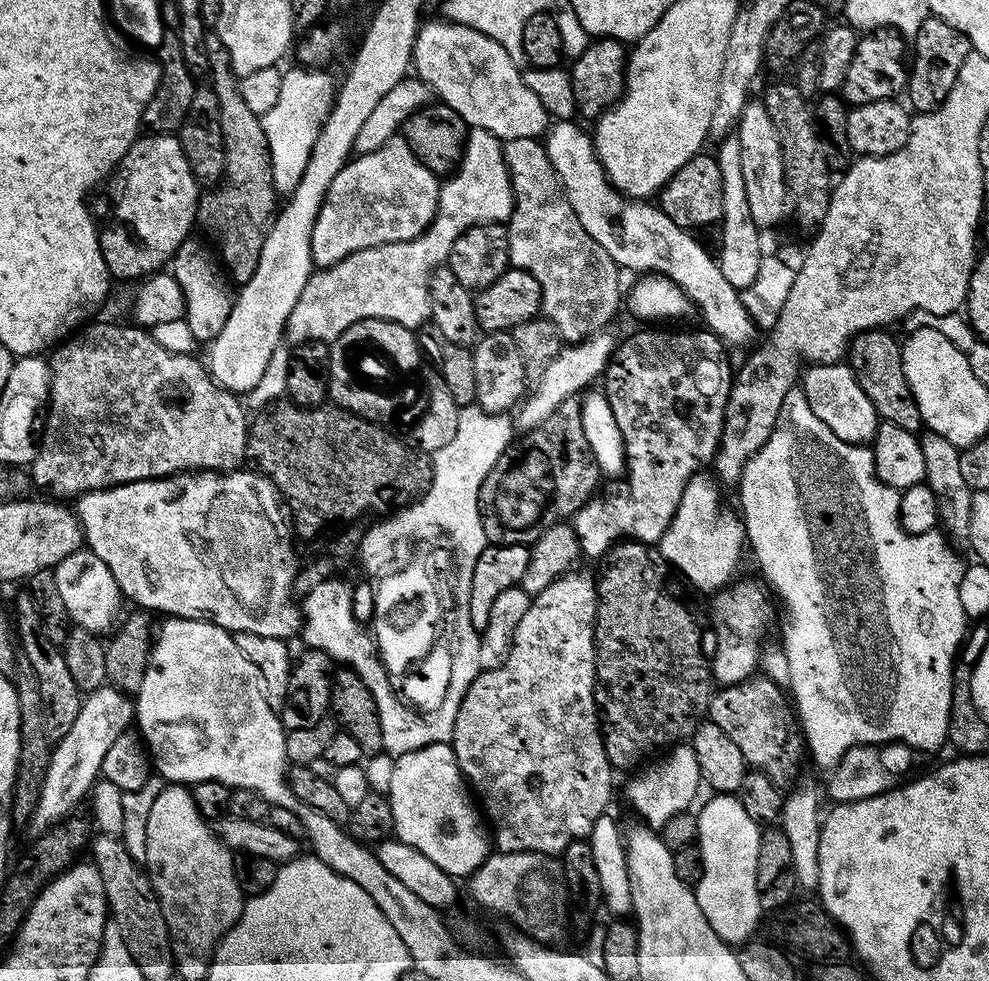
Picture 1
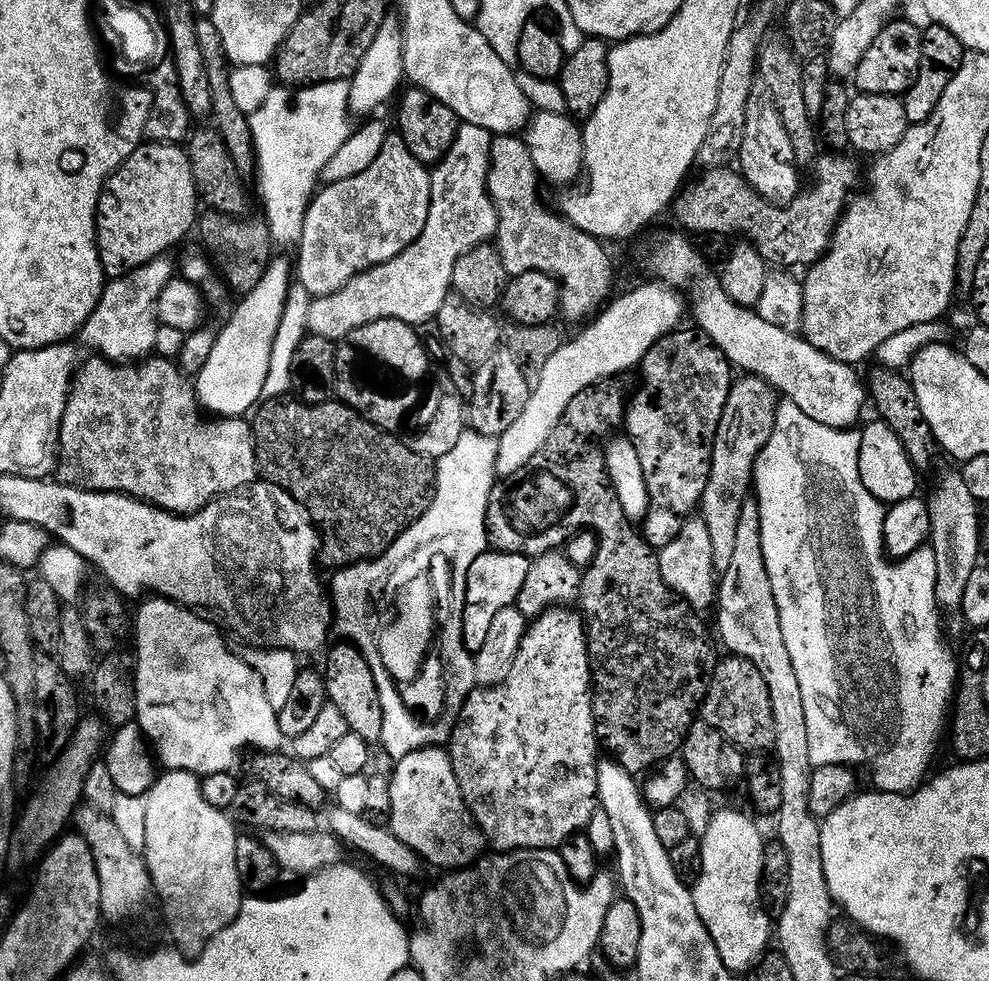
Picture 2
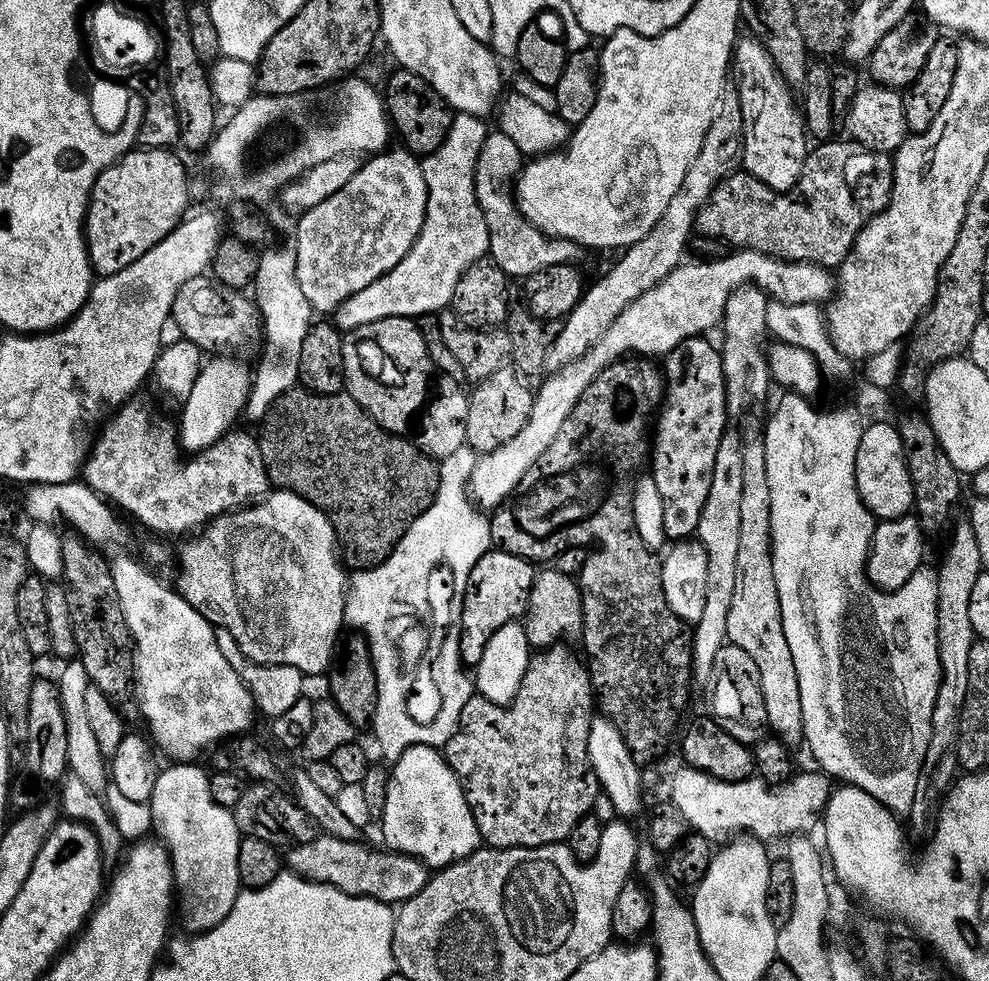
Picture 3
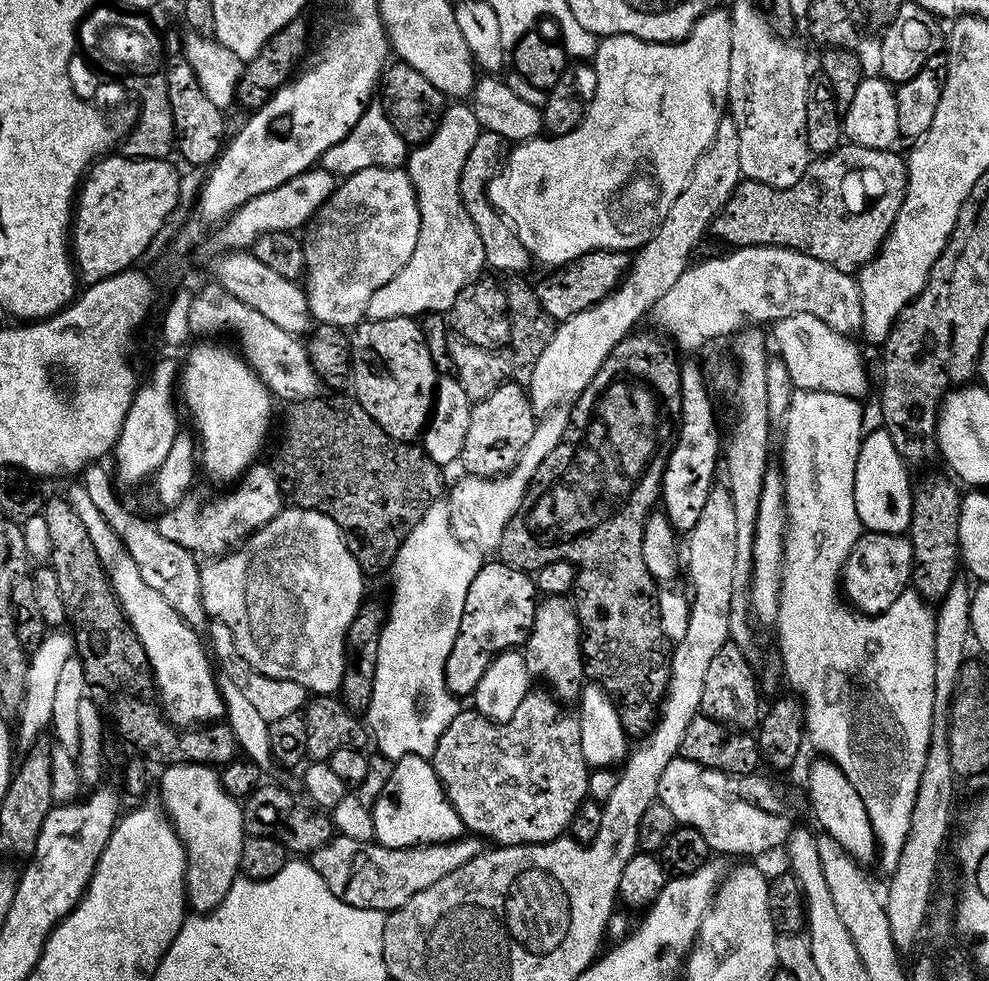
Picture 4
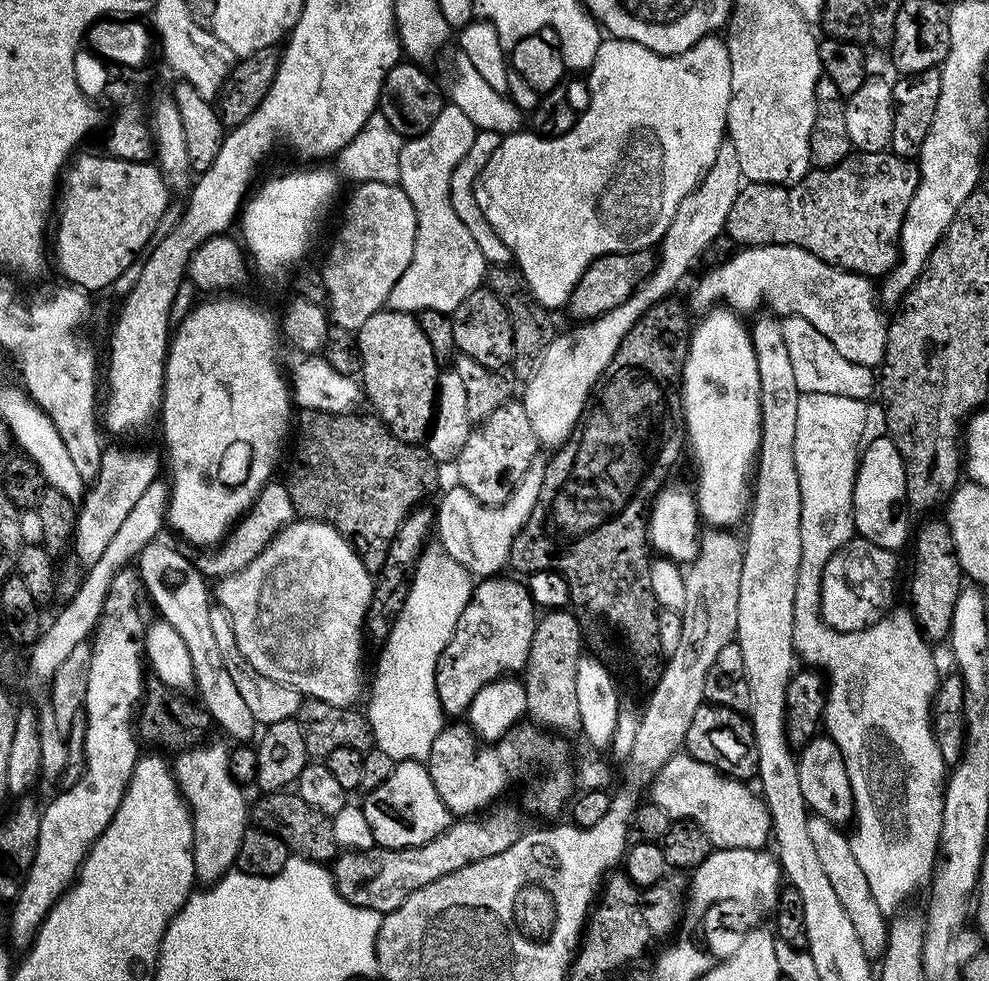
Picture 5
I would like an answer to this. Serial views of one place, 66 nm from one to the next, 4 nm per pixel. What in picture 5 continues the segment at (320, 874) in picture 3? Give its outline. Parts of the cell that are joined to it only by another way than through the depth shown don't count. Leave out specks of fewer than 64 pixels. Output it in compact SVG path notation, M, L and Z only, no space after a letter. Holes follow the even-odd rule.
M500 807L471 818L453 819L442 834L430 838L430 842L422 846L375 846L368 851L341 851L330 868L340 896L359 908L369 908L381 914L392 912L402 906L414 890L422 890L430 886L430 882L438 882L438 878L454 874L462 870L462 866L470 866L470 862L482 862L482 858L502 854L502 850L509 848L522 835L522 827L520 816L514 809Z

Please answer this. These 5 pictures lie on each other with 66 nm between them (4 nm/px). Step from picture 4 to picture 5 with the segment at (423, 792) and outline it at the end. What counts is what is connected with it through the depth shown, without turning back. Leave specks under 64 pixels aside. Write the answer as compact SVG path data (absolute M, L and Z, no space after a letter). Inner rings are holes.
M401 760L395 770L382 782L382 786L371 789L362 801L362 807L375 843L381 848L409 848L430 842L450 823L448 807L438 798L434 782L427 767L418 760Z

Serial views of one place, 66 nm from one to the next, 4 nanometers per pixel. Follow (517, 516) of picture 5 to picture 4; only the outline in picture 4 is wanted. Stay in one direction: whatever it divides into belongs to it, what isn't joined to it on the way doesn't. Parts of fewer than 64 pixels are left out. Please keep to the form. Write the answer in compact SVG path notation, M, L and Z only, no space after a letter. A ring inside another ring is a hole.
M556 406L552 411L543 413L539 417L533 437L520 452L516 464L503 475L489 478L467 473L453 484L449 496L446 496L448 513L451 514L454 526L459 525L460 521L468 524L466 540L469 545L477 549L499 549L502 530L506 530L506 522L510 522L513 514L519 512L520 503L524 500L526 490L532 485L538 466L542 466L550 450L554 450L554 446L558 446L558 442L563 438L568 428L568 413L569 409L564 406Z

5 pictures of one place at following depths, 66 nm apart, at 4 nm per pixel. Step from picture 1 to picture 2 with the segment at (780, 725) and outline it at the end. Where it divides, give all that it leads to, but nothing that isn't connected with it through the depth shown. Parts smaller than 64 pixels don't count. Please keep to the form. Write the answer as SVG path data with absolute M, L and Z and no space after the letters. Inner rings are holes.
M731 654L725 657L725 660L715 661L712 679L708 681L708 689L704 695L702 719L722 730L722 734L726 734L726 738L730 738L730 742L734 742L745 753L763 753L776 743L766 682L760 671L746 658Z

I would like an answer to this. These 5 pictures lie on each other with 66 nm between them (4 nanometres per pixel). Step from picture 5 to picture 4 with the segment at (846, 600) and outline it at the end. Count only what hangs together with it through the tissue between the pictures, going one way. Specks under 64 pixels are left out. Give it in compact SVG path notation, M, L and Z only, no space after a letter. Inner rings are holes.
M865 531L844 564L842 592L847 603L866 616L890 610L890 606L894 606L894 602L909 587L913 562L912 541L907 535Z

